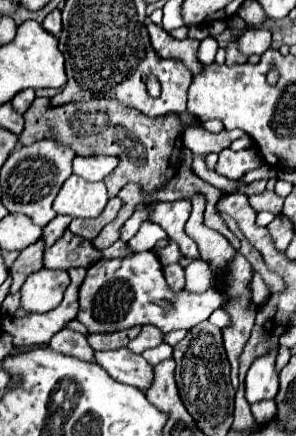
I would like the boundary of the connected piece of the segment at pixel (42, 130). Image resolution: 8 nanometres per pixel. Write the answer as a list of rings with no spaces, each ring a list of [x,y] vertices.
[[[35,98],[31,108],[25,112],[25,130],[19,136],[21,146],[29,146],[35,140],[53,138],[59,140],[65,146],[71,146],[77,154],[109,154],[117,156],[119,164],[105,179],[108,196],[111,200],[107,202],[101,216],[93,219],[74,218],[69,224],[69,230],[85,240],[93,240],[97,236],[97,226],[107,226],[119,212],[121,200],[115,194],[129,182],[145,186],[145,190],[153,192],[167,180],[171,180],[177,174],[179,168],[179,154],[181,154],[181,122],[173,116],[159,116],[149,118],[141,114],[135,108],[123,106],[111,98],[91,100],[85,102],[85,114],[79,116],[77,104],[65,104],[59,108],[51,108],[47,98]]]

